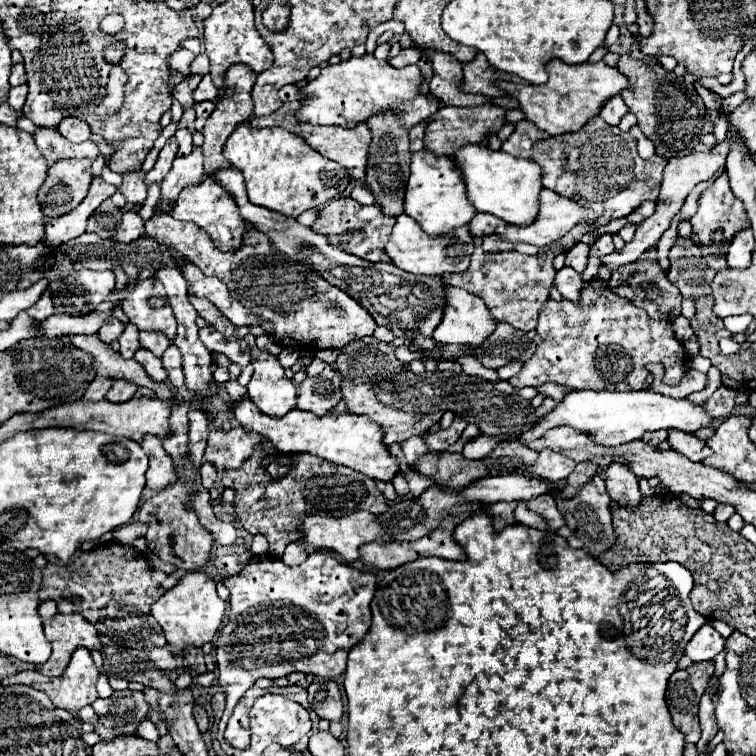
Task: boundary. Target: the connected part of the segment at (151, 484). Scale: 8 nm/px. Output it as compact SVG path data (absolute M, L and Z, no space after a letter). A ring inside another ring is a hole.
M145 435L145 439L141 441L141 447L151 459L149 469L147 469L147 487L153 491L161 491L175 479L173 459L161 447L161 439L157 439L155 435Z

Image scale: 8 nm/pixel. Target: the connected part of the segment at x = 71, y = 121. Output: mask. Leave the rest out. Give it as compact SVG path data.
M65 117L65 119L61 119L57 129L59 129L61 135L65 135L73 143L81 143L81 141L87 141L91 137L89 125L85 121L77 119L77 117Z

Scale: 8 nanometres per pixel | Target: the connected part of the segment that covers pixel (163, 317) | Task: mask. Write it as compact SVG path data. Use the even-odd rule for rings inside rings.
M157 277L137 281L127 299L121 301L121 309L141 331L163 331L169 339L175 337L177 321Z

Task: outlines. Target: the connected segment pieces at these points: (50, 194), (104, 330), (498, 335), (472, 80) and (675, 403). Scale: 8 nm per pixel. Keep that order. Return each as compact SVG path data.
M63 159L47 169L47 179L37 191L45 217L59 217L73 211L87 195L93 179L89 159Z
M109 315L109 319L105 319L105 323L97 335L103 343L111 343L113 339L117 339L123 333L123 329L125 329L125 325L121 321L117 321L113 315Z
M497 323L493 335L481 343L481 347L467 347L467 355L473 355L481 361L483 367L499 369L511 361L531 359L535 351L535 343L527 337L527 333L517 331L509 323Z
M477 53L477 59L473 63L463 63L463 79L461 79L461 91L465 93L479 93L485 97L499 97L505 95L499 87L493 85L495 79L501 79L501 73L489 65L483 53Z
M569 391L557 405L543 415L537 425L527 431L515 433L511 439L521 443L537 441L545 431L561 425L569 425L575 431L585 431L585 435L593 435L597 443L607 447L617 447L629 443L633 439L641 439L645 431L657 429L679 429L685 433L695 433L701 427L707 427L711 417L703 411L701 405L693 405L687 399L673 399L651 391L625 391L625 393L609 393L609 391Z

